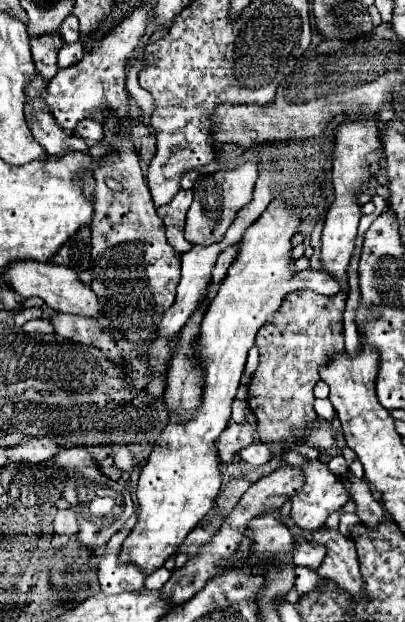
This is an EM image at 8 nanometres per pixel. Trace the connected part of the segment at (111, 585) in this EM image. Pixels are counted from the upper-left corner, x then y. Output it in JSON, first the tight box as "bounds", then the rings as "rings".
{"bounds":[99,518,143,594],"rings":[[[135,518],[127,520],[127,524],[111,536],[111,540],[105,546],[103,556],[99,558],[99,584],[105,594],[119,594],[119,592],[131,592],[139,590],[143,586],[143,572],[133,562],[119,562],[123,540],[129,536],[129,532],[135,526]]]}

